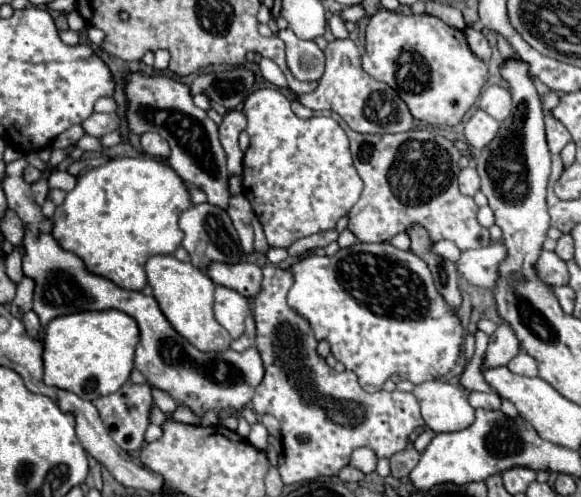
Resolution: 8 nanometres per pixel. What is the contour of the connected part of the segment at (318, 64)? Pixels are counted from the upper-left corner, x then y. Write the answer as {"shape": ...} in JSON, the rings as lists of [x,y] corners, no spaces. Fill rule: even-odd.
{"shape":[[[284,29],[278,37],[286,46],[286,62],[296,78],[318,80],[324,73],[325,57],[314,41],[304,41],[294,35],[292,29]]]}

